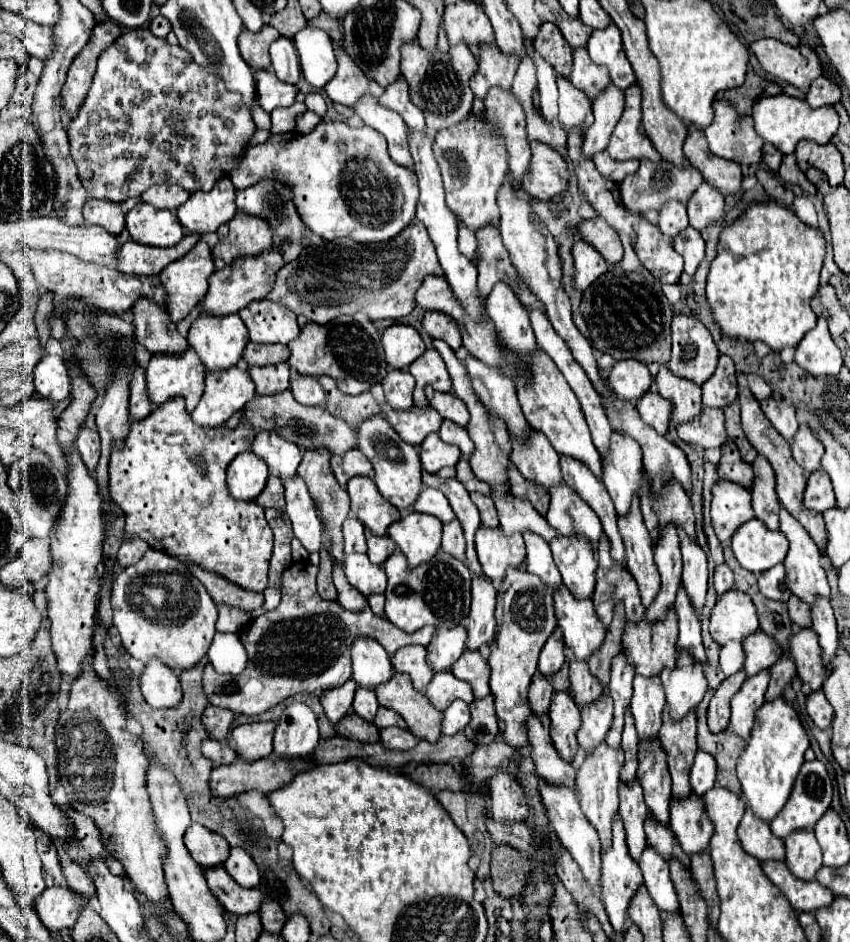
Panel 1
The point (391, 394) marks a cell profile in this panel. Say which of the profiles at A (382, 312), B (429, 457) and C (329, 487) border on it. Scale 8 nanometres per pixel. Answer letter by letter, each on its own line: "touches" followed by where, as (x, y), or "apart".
A: apart
B: apart
C: apart

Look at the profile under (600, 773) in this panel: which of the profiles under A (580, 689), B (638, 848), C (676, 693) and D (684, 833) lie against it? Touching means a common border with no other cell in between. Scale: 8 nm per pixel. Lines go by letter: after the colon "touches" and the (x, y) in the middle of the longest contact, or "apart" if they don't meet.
A: apart
B: touches (618, 799)
C: apart
D: apart

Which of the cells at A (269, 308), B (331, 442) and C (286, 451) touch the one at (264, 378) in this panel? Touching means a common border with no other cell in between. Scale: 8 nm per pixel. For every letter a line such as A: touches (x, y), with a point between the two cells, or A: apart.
A: apart
B: touches (272, 394)
C: apart

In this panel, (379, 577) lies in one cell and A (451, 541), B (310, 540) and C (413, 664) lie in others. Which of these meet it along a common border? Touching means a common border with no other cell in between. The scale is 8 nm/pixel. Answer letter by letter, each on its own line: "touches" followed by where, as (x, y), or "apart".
A: apart
B: apart
C: apart

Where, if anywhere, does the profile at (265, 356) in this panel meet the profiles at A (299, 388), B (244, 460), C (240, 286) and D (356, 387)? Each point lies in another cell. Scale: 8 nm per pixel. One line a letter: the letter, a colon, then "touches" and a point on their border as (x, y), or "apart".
A: apart
B: apart
C: apart
D: touches (289, 353)

